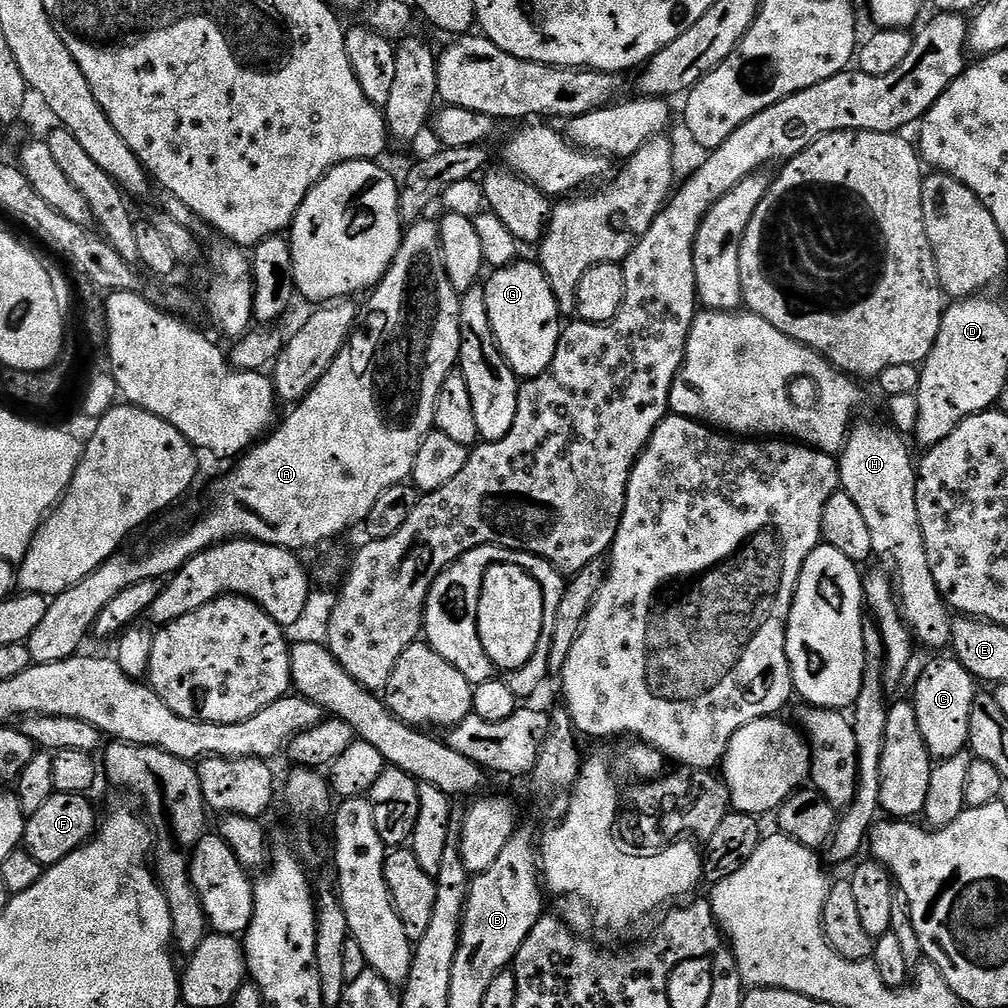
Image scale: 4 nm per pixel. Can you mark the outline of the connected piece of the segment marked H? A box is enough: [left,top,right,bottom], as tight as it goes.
[838,424,954,649]

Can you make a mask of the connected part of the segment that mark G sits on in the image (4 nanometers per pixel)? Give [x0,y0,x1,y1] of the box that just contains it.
[482,259,562,378]

